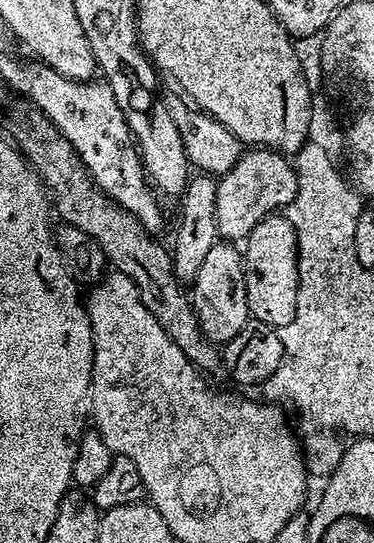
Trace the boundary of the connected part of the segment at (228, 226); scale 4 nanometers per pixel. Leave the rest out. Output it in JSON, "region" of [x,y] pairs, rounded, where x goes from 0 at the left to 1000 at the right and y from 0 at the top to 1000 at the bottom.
{"region":[[[676,271],[655,278],[628,306],[610,319],[586,326],[578,335],[578,378],[572,401],[578,403],[578,433],[599,446],[650,446],[663,440],[668,424],[695,405],[730,396],[741,387],[767,385],[770,374],[786,365],[797,350],[797,328],[783,297],[757,280],[733,280],[725,273]]]}

